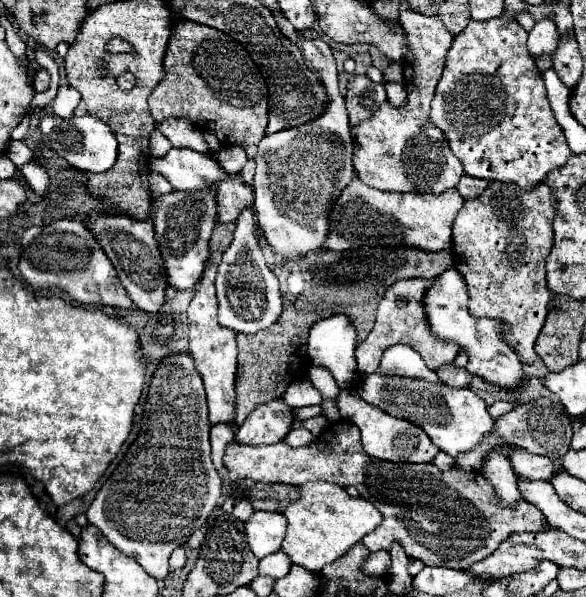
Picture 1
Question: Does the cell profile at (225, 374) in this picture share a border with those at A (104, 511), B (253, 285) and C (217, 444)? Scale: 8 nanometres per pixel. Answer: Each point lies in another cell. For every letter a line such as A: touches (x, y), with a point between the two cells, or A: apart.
A: touches (203, 385)
B: touches (217, 303)
C: touches (222, 422)

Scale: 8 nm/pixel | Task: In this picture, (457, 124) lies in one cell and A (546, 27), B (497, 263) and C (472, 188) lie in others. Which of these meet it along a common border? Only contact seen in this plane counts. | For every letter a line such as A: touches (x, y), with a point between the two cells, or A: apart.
A: touches (528, 49)
B: touches (516, 184)
C: touches (476, 177)

